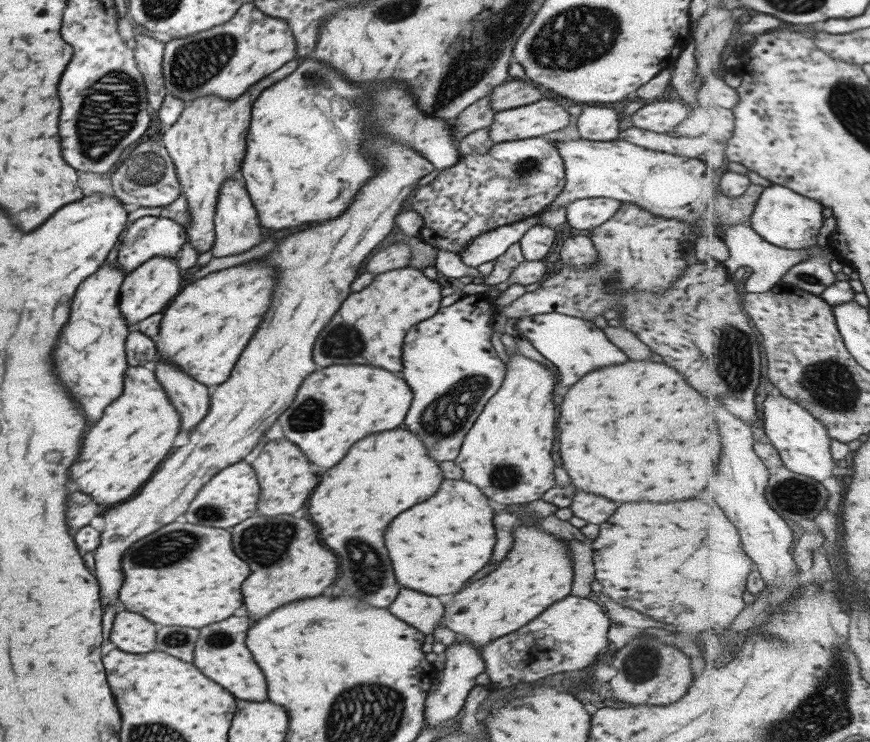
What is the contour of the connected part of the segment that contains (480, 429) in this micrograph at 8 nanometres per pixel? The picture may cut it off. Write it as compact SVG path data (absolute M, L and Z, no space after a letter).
M515 350L515 354L508 355L508 362L504 364L505 376L497 392L487 400L483 412L479 412L475 424L469 428L463 437L459 454L454 463L462 471L461 478L465 482L477 486L487 498L499 504L525 504L539 500L544 492L555 485L553 477L553 460L551 458L551 442L553 442L553 420L555 420L555 406L553 402L553 378L558 379L554 372L544 365L531 360Z

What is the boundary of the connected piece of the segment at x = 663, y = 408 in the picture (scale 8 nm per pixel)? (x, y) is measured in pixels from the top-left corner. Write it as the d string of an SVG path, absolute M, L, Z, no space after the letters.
M625 362L621 366L607 366L607 368L599 368L599 370L593 370L589 374L585 374L585 378L581 378L581 382L573 384L567 394L563 396L563 404L561 404L561 412L559 412L559 458L561 458L562 467L567 472L571 484L578 490L583 490L587 494L595 494L595 496L603 496L611 502L675 502L675 500L689 500L693 496L697 496L701 490L703 490L703 484L707 482L707 478L713 478L713 484L715 484L715 478L717 478L717 468L719 468L719 462L721 462L721 434L719 434L719 428L697 428L697 426L707 426L707 424L717 424L717 418L715 418L715 400L713 400L713 418L707 418L707 400L703 400L693 388L689 388L683 378L669 366L665 364L657 364L657 362Z

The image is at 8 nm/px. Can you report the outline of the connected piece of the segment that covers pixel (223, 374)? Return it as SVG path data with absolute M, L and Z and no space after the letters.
M240 264L220 269L193 282L184 282L180 291L167 304L167 310L161 312L163 318L161 318L159 332L157 332L159 342L155 344L157 358L177 366L183 374L187 374L189 378L193 378L195 382L208 388L225 382L233 364L237 362L235 358L245 348L255 326L259 324L261 320L259 314L263 314L265 308L269 306L271 288L273 288L273 270L253 266L253 264L251 266Z

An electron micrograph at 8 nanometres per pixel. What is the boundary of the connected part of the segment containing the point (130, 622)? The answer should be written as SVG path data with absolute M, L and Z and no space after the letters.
M123 610L115 614L109 640L123 652L145 654L155 650L155 632L157 628L143 616Z

